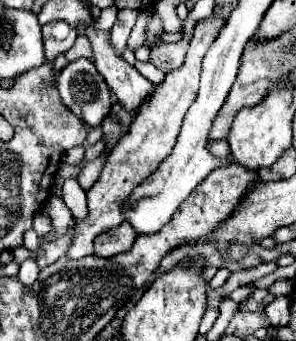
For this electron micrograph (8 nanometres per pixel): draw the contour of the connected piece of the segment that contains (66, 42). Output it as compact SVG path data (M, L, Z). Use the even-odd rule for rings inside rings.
M46 23L42 25L42 37L44 37L46 57L52 61L74 45L78 33L68 23Z

